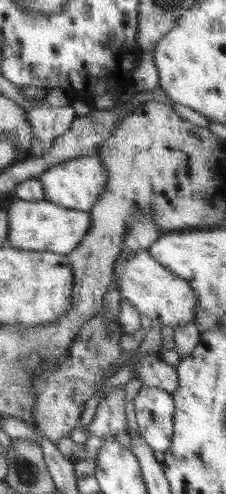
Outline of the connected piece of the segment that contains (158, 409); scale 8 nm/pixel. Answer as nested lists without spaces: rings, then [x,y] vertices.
[[[143,386],[132,402],[141,437],[154,451],[164,452],[173,435],[173,397],[160,388]]]

